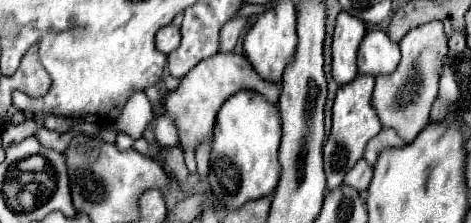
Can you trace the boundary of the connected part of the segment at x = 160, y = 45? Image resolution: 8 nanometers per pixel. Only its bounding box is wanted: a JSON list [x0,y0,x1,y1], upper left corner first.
[155,23,181,53]

